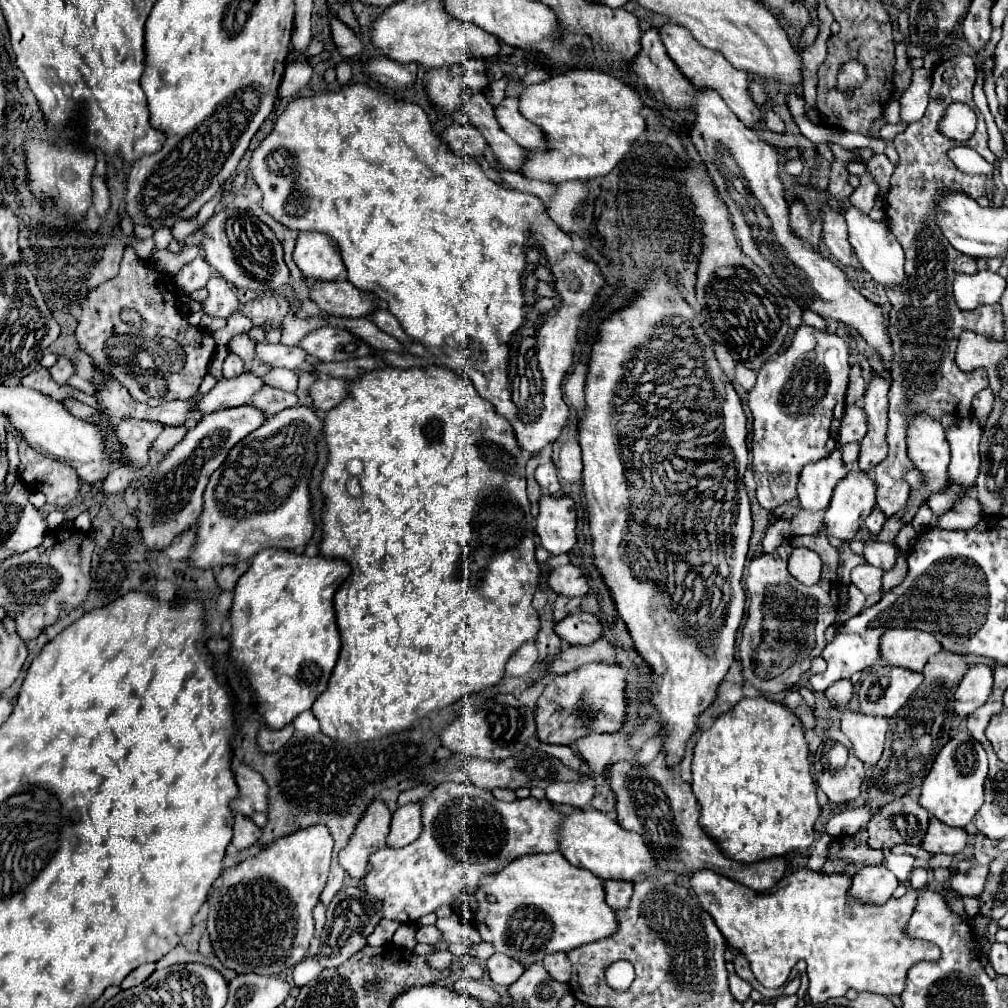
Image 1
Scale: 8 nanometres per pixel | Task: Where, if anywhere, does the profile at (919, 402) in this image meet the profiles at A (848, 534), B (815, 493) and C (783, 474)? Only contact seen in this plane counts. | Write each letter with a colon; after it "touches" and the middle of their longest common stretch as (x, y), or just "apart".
A: touches (876, 488)
B: apart
C: apart

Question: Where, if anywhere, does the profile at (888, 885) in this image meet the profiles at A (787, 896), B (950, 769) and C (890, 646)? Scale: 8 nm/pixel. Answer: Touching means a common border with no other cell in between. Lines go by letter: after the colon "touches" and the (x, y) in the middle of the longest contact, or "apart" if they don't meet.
A: touches (862, 901)
B: apart
C: apart

